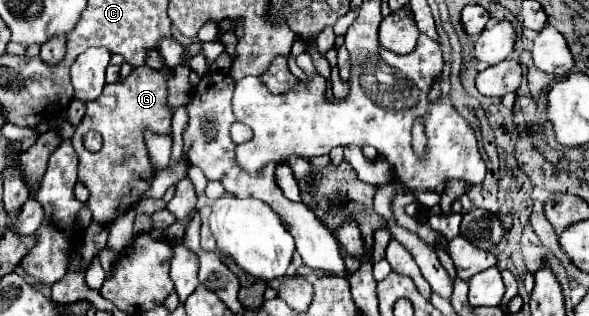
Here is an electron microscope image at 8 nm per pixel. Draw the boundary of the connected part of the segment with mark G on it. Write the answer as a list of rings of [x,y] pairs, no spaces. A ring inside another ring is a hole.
[[[134,67],[126,79],[112,85],[104,85],[98,99],[86,103],[86,115],[72,135],[72,147],[78,153],[78,181],[90,191],[84,203],[92,211],[92,221],[108,225],[120,215],[124,215],[136,201],[146,199],[156,167],[146,149],[146,131],[168,135],[172,131],[172,111],[168,107],[168,85],[160,71],[152,67]],[[88,131],[98,131],[102,135],[102,149],[90,153],[82,145],[82,137]]]

